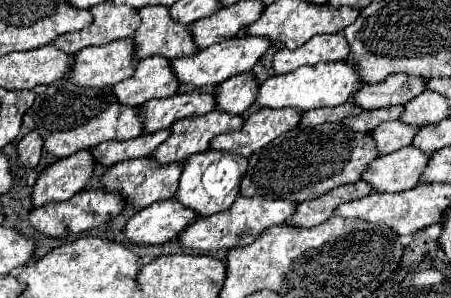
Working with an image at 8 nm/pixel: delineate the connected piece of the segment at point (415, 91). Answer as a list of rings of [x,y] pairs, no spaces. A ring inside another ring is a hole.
[[[394,74],[388,76],[382,84],[362,84],[358,92],[350,98],[354,104],[358,104],[362,110],[374,110],[374,108],[386,108],[394,104],[406,104],[414,96],[422,94],[426,90],[426,82],[418,76],[406,76],[406,74]]]

